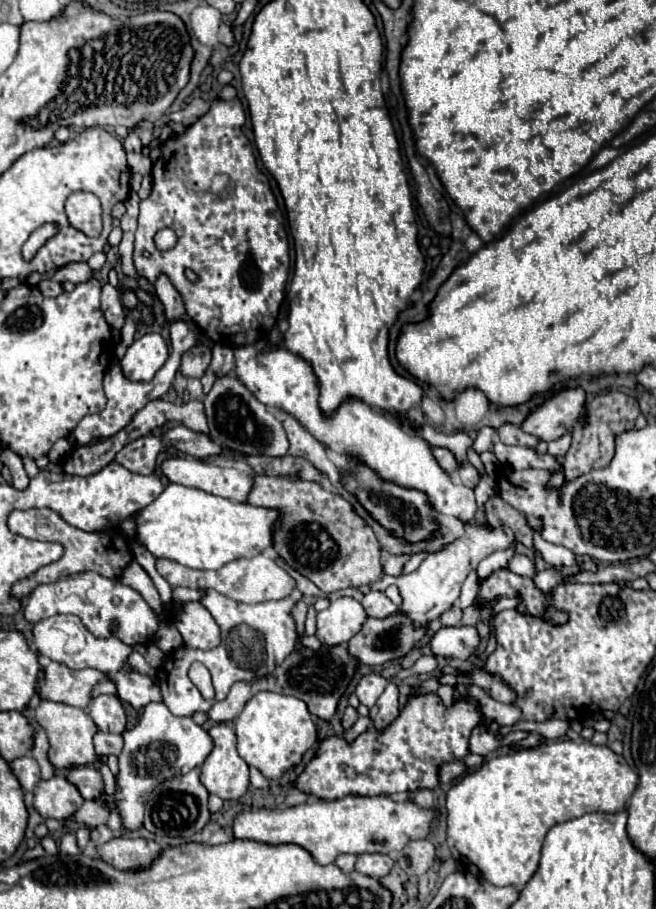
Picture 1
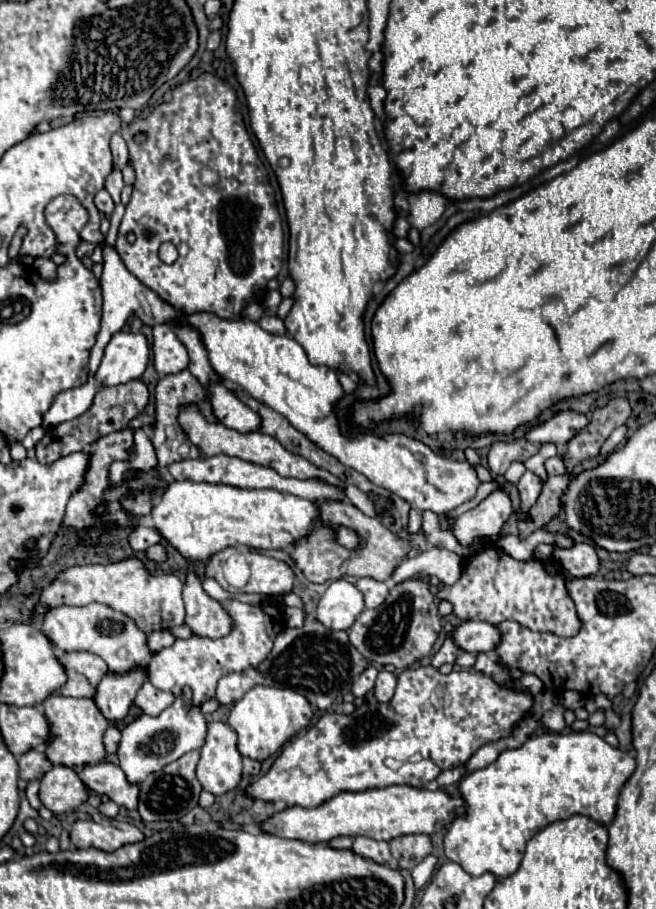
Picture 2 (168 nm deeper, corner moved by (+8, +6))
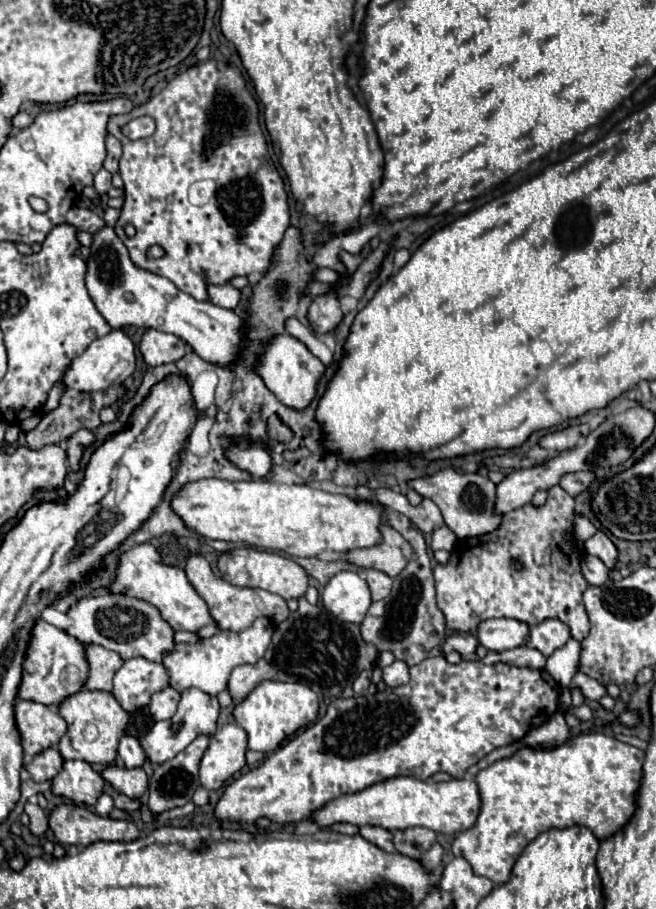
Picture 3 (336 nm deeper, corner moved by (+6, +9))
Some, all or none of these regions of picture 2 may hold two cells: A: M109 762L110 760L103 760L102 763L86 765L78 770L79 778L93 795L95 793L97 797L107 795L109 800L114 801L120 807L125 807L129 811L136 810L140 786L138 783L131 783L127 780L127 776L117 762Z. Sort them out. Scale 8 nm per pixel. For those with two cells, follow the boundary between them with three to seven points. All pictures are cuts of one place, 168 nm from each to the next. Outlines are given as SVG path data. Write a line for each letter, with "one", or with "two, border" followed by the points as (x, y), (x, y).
A: one

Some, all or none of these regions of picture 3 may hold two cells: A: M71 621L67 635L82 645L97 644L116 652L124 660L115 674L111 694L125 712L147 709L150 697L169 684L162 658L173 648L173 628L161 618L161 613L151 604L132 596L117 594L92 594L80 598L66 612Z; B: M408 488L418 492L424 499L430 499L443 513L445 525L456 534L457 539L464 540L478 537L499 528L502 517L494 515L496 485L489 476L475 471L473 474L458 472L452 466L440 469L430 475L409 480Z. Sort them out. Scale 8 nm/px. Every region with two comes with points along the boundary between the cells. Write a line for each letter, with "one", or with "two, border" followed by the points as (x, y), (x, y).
A: two, border (124, 660), (139, 656), (161, 663)
B: one

